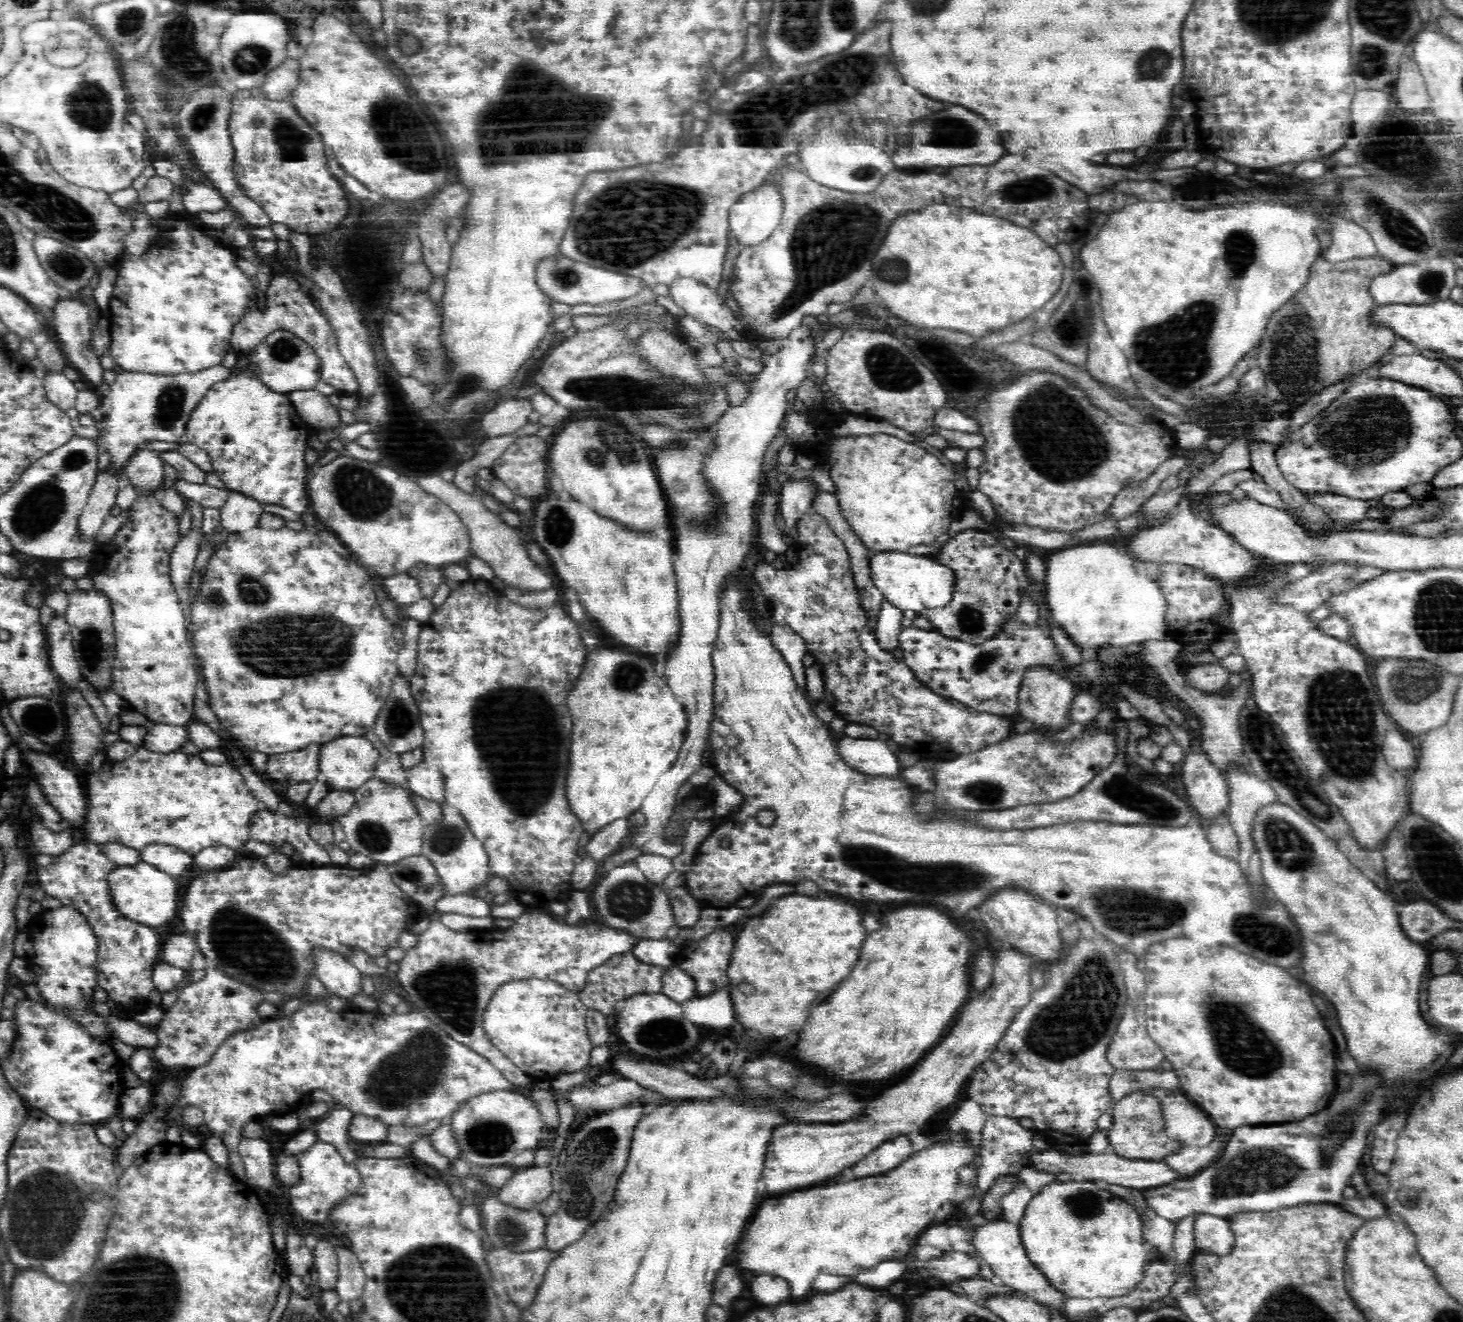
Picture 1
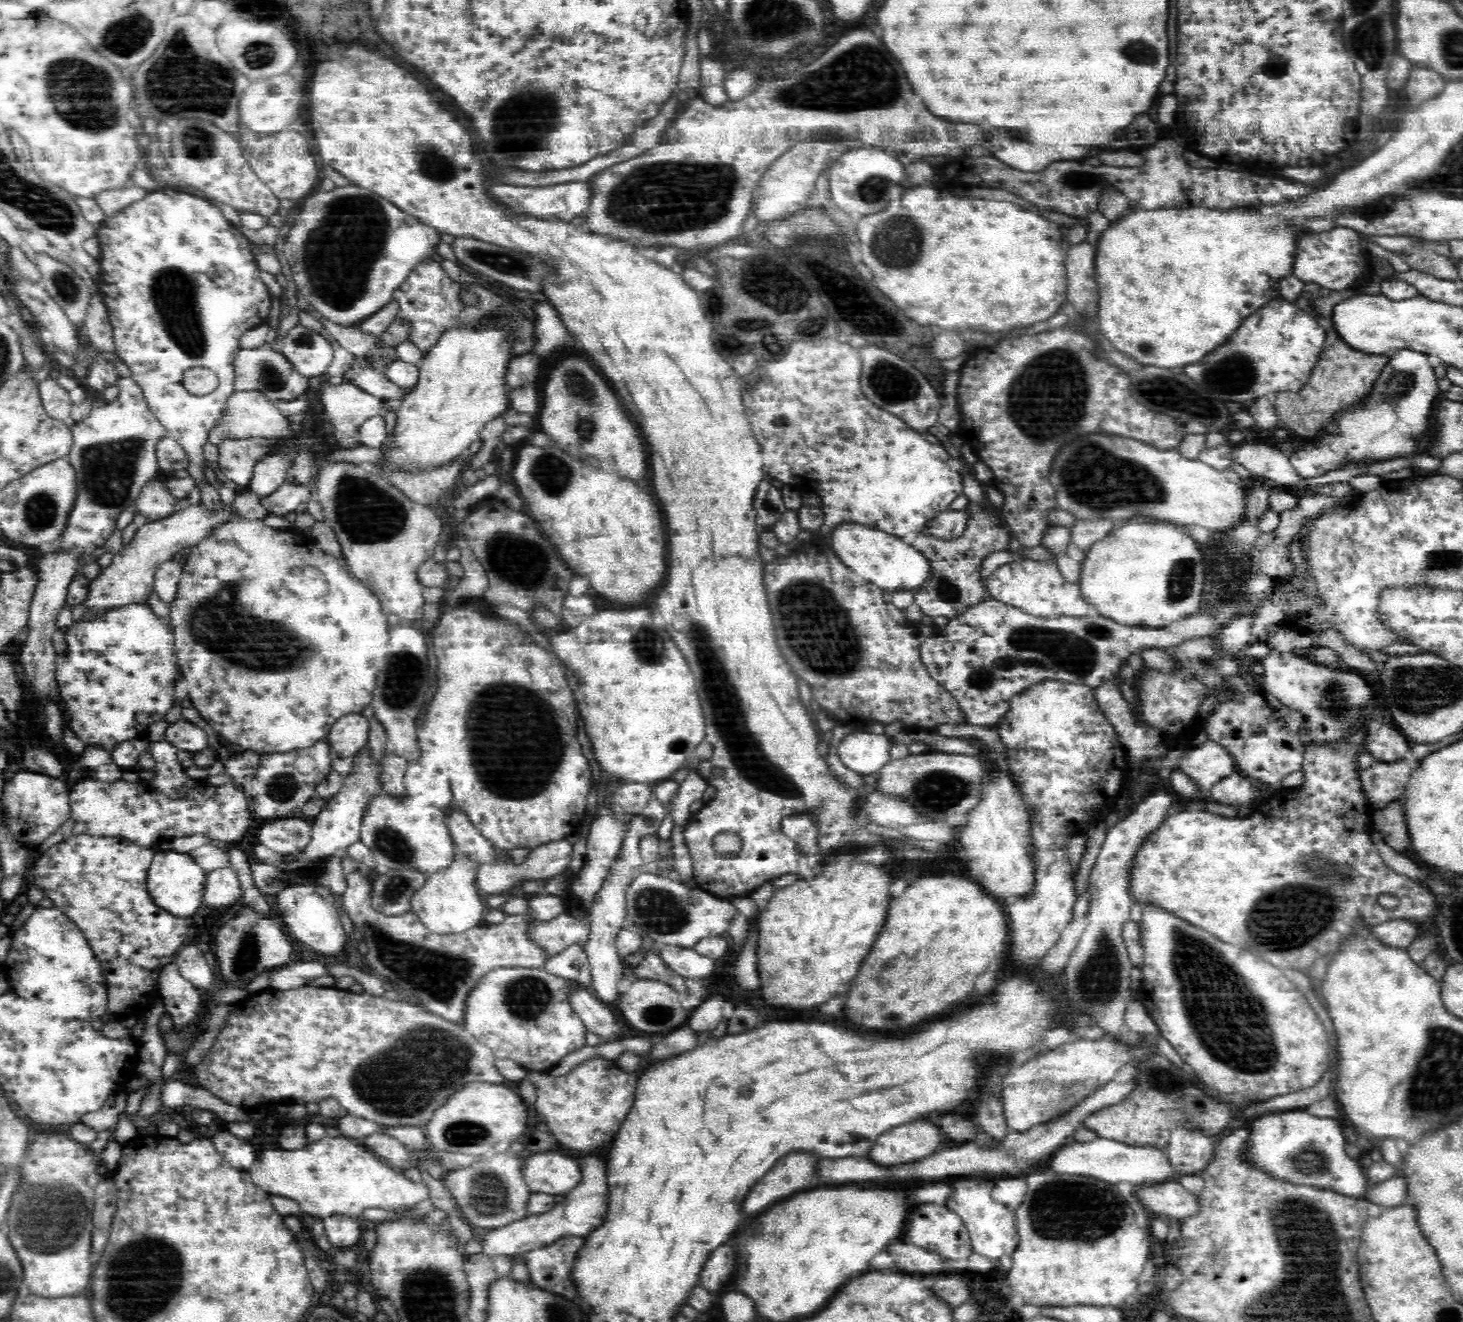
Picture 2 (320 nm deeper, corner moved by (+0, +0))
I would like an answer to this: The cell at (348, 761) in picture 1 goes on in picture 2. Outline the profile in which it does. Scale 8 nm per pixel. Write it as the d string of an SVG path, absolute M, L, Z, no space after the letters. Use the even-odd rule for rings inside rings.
M350 715L337 720L325 738L332 757L354 758L369 741L369 720L364 715Z

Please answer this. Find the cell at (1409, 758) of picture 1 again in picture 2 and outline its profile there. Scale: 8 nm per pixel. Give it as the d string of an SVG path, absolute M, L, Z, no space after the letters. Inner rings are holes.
M1384 724L1376 734L1365 738L1365 747L1381 762L1396 762L1410 755L1410 740L1396 732L1392 726Z

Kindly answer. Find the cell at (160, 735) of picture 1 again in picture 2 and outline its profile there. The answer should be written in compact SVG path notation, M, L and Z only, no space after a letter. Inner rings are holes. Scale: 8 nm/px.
M184 718L168 725L164 740L180 750L199 751L208 747L204 729Z

